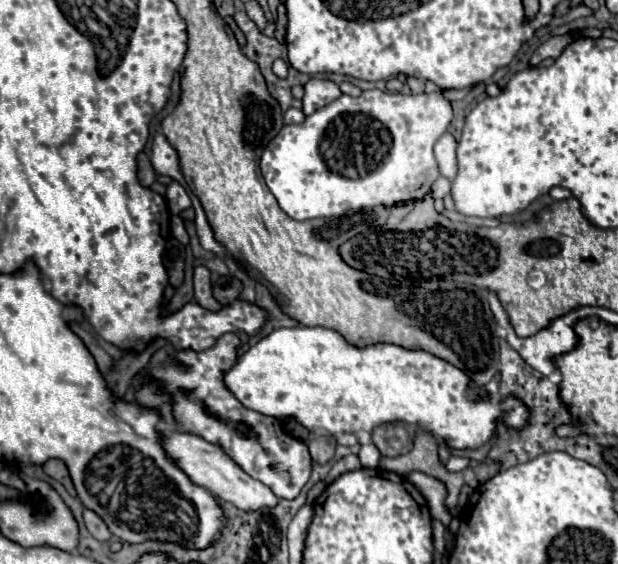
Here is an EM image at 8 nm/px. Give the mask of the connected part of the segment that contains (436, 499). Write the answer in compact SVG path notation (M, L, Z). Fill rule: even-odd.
M413 472L409 476L409 480L419 488L419 492L425 496L427 504L429 504L429 510L431 510L431 516L441 520L445 526L449 526L453 514L449 512L449 508L445 508L445 484L441 484L441 480L437 478L431 478L431 476L425 476L423 472Z

